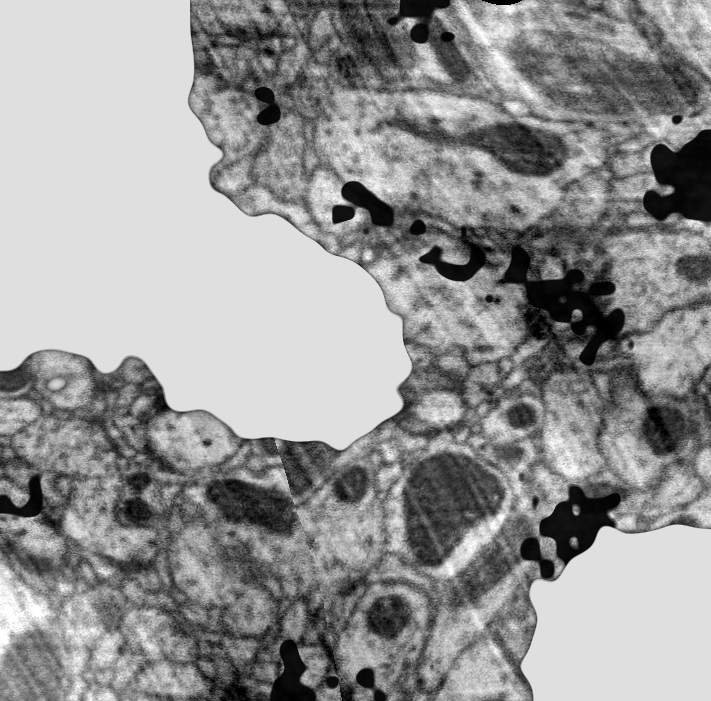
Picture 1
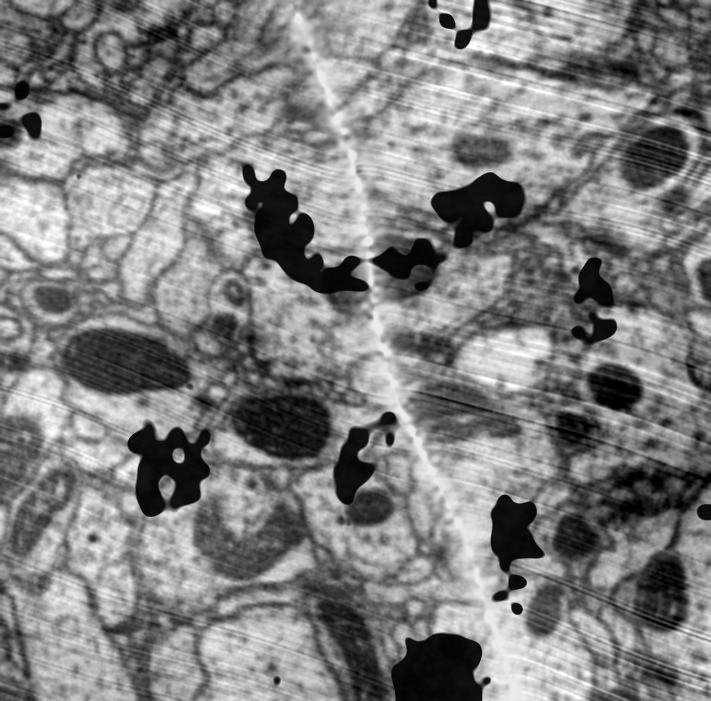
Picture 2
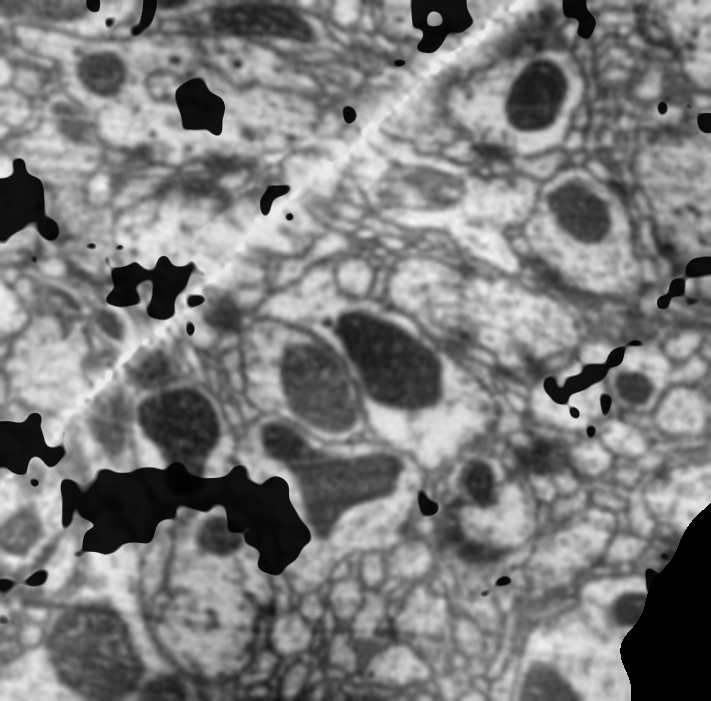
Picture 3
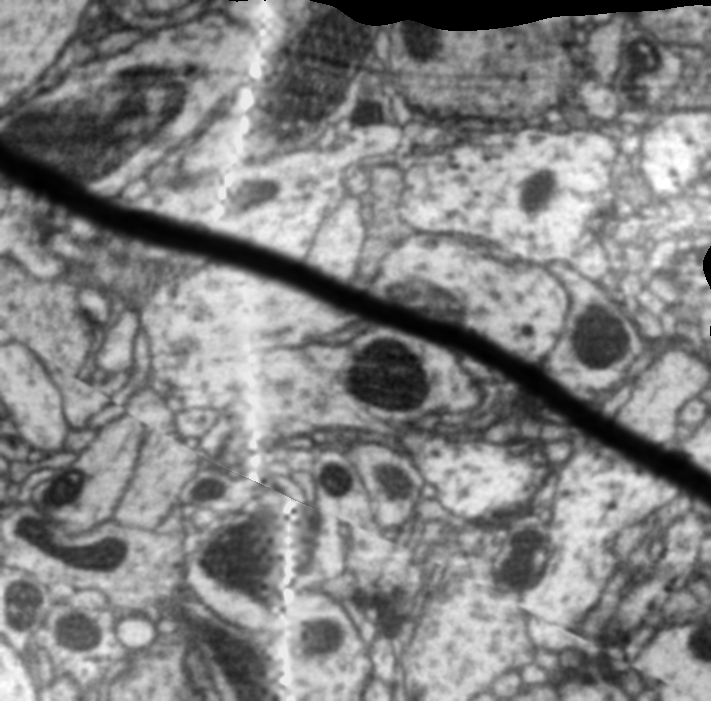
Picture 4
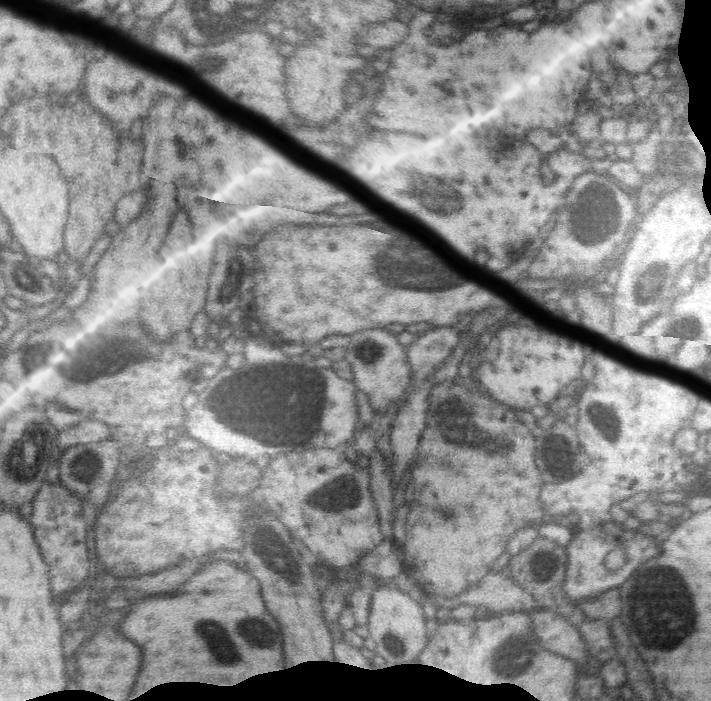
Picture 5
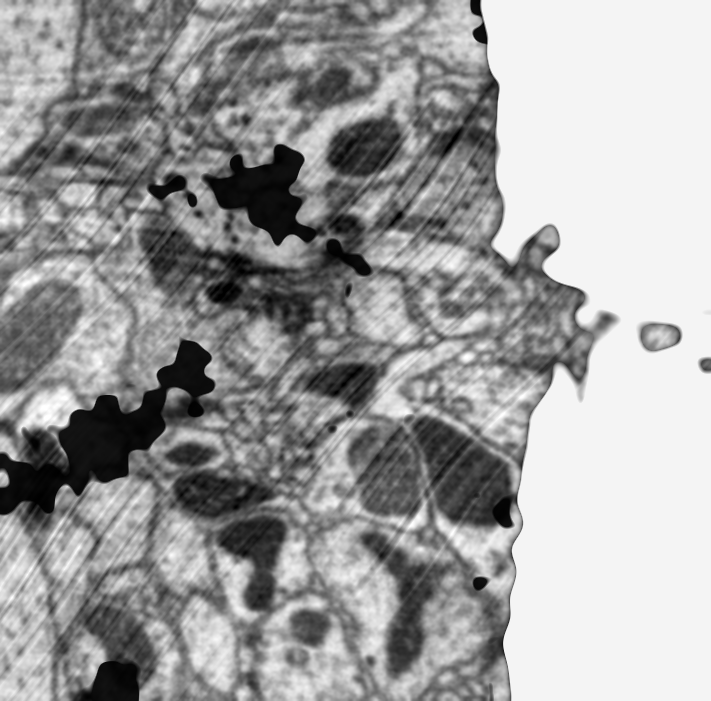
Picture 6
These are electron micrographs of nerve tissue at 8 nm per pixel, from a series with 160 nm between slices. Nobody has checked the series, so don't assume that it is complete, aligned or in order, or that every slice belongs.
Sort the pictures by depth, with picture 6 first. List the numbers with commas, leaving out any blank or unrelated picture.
6, 3, 1, 4, 5, 2

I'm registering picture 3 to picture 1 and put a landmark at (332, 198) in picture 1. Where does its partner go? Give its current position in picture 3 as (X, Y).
(329, 148)

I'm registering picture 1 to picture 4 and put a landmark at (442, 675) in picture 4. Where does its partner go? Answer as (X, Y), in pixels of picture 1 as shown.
(241, 596)

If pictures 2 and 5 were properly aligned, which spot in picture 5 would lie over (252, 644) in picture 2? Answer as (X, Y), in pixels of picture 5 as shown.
(208, 615)

